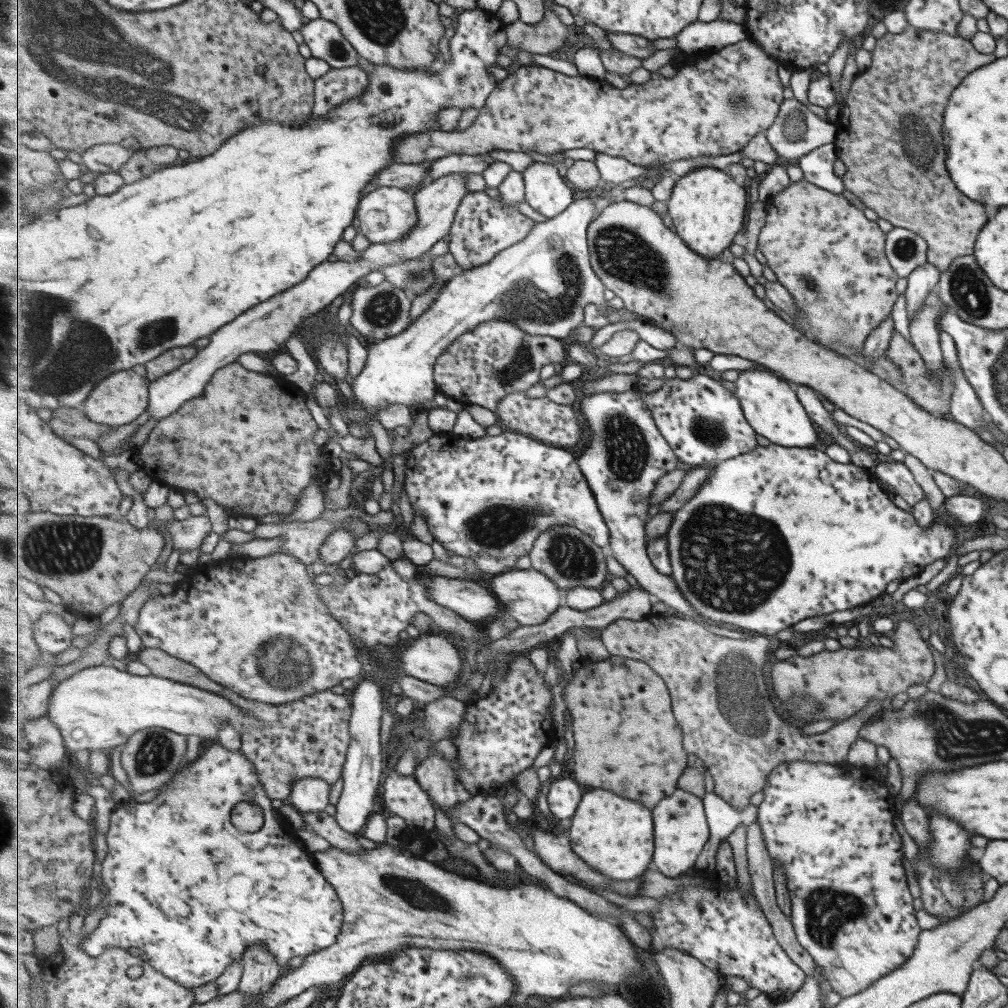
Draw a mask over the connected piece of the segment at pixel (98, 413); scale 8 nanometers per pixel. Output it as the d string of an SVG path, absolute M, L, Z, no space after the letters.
M135 370L116 372L102 380L89 395L82 408L89 420L99 424L120 427L135 422L150 405L150 381Z

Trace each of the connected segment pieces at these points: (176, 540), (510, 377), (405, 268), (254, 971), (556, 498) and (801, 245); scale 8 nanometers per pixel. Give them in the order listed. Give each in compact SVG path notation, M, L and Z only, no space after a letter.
M206 514L200 516L190 516L187 520L177 520L171 518L164 522L173 538L174 549L180 553L187 550L197 550L207 534L211 532L211 520Z
M493 319L482 322L473 332L463 334L459 340L447 348L436 360L434 368L434 379L439 391L444 395L452 397L457 403L465 405L480 405L491 411L499 409L499 401L506 398L508 394L523 392L539 384L541 370L547 364L563 367L569 363L567 341L554 338L553 336L533 336L521 330L521 326L515 320Z
M426 253L421 258L414 258L403 264L381 266L381 269L375 271L383 273L385 281L393 282L395 288L407 290L409 294L412 292L416 297L425 296L437 282L433 259L431 253Z
M251 945L244 954L244 973L240 988L246 995L266 993L285 970L265 945Z
M516 431L485 435L477 440L447 433L435 434L406 455L403 484L412 508L424 512L431 532L445 549L472 558L476 570L497 576L515 569L517 560L532 552L539 534L556 524L576 526L599 546L610 545L612 541L610 526L602 515L578 458L561 446Z
M805 179L790 182L781 192L778 192L775 196L767 200L765 207L765 211L767 212L766 221L758 235L757 248L765 256L768 266L774 272L777 278L776 282L790 293L793 305L797 309L797 316L799 316L799 319L794 319L794 322L796 322L797 326L803 328L803 332L809 340L841 356L854 358L855 353L859 353L862 350L863 343L865 343L865 339L867 339L869 333L875 330L880 322L887 319L887 315L892 312L892 306L898 297L898 293L895 290L895 281L898 279L897 274L893 272L886 254L883 253L885 234L877 227L875 221L869 221L865 218L862 211L851 205L842 195L823 190L823 188L819 188Z

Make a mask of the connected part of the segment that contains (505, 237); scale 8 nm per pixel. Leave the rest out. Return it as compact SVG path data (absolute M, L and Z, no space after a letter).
M484 191L469 192L458 206L450 232L449 250L461 268L469 271L491 262L502 250L525 240L537 223L533 218L521 214L516 207L493 199Z

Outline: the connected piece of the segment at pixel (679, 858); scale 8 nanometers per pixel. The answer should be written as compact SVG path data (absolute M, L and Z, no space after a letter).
M679 789L653 808L655 824L655 862L667 877L679 877L696 865L699 855L710 842L704 799L695 793Z

